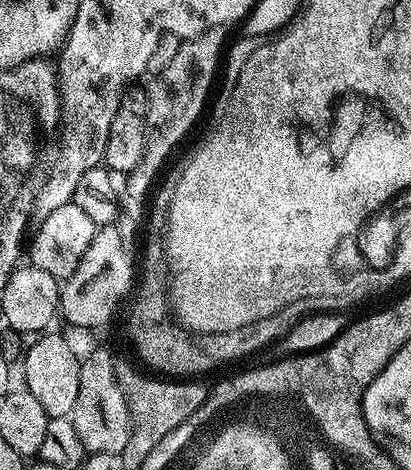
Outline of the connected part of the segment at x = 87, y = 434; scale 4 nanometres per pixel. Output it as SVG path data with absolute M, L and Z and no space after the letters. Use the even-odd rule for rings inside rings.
M95 350L88 358L84 357L79 363L79 379L77 404L69 417L73 428L77 428L77 436L81 436L84 451L87 454L122 454L129 440L131 417L125 396L117 384L113 354L107 350Z

